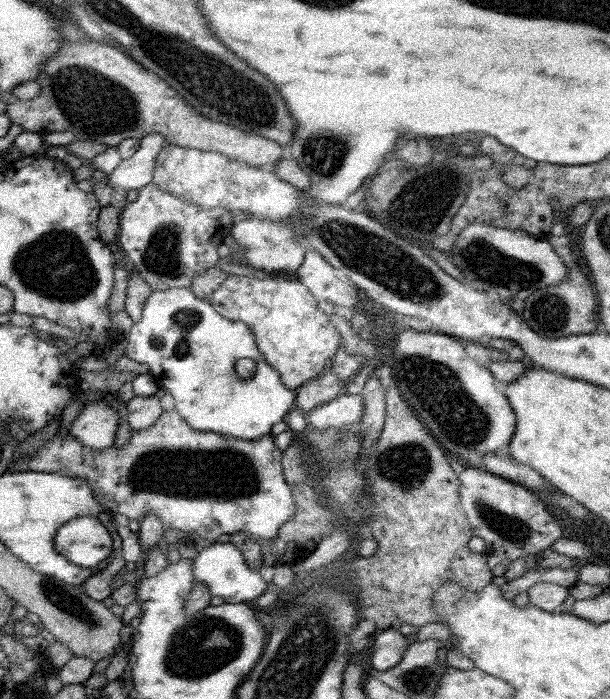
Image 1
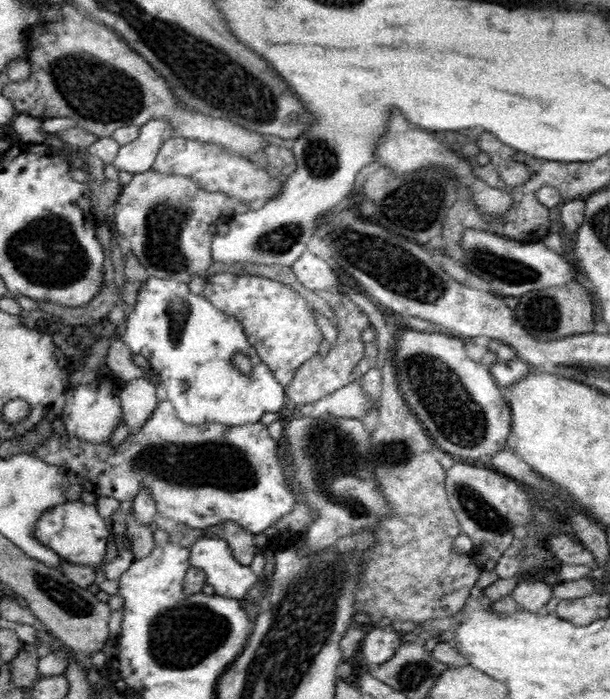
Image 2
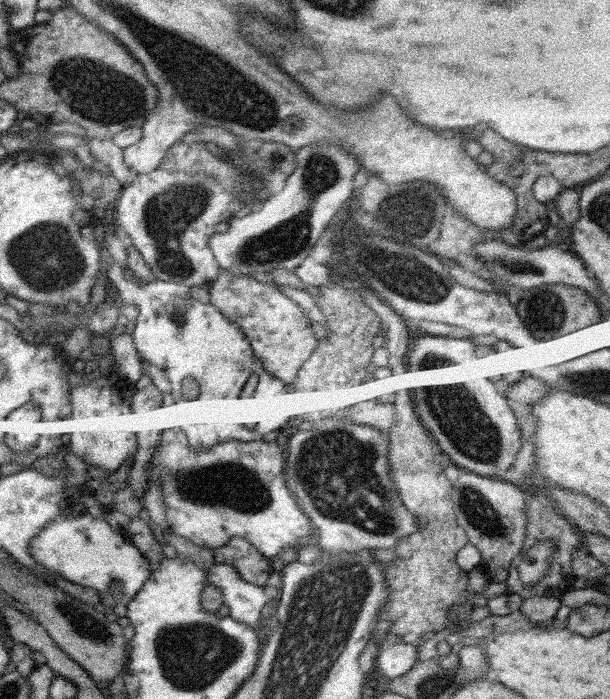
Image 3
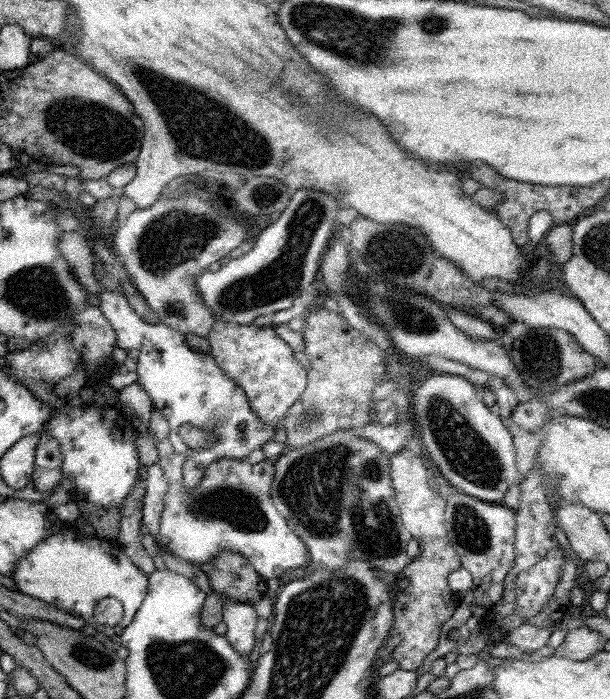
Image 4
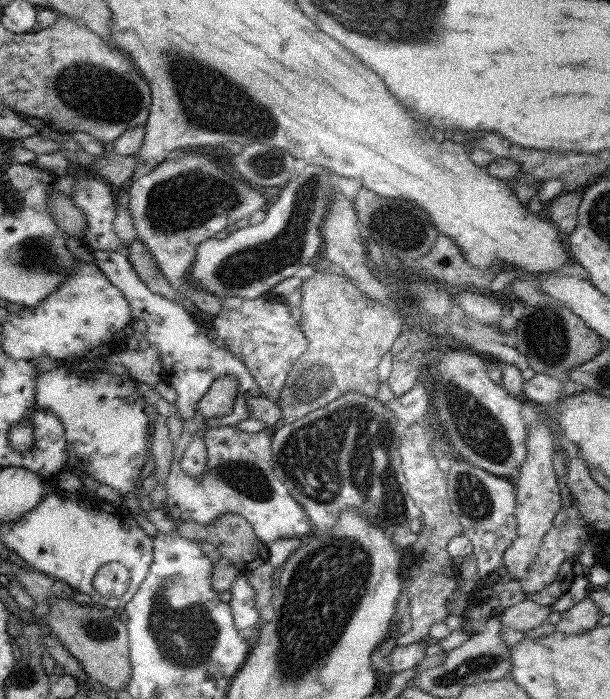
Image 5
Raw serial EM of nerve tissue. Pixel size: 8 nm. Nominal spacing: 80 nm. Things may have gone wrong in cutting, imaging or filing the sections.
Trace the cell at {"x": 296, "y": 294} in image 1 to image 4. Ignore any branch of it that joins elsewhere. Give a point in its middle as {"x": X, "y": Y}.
{"x": 261, "y": 363}

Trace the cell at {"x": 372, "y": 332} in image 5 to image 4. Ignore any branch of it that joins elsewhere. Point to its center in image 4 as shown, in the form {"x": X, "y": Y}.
{"x": 345, "y": 366}

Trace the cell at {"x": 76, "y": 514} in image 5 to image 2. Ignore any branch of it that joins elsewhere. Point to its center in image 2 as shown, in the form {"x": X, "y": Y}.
{"x": 75, "y": 531}

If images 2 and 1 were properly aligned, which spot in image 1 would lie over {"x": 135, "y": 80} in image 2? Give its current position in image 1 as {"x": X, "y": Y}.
{"x": 135, "y": 91}

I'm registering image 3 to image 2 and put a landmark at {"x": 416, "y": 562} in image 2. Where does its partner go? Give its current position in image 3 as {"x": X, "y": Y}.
{"x": 427, "y": 573}

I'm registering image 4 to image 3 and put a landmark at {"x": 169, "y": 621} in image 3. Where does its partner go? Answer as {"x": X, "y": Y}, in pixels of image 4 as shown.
{"x": 164, "y": 642}

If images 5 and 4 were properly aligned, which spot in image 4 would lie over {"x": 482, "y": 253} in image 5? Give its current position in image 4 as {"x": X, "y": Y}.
{"x": 476, "y": 282}

